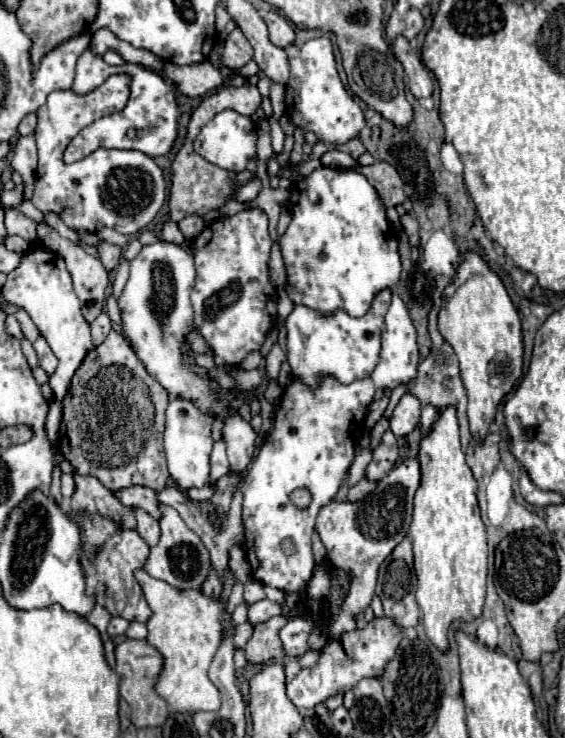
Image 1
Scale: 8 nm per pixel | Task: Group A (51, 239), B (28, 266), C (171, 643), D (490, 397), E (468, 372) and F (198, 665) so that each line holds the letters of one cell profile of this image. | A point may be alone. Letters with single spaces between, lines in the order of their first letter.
A
B
C F
D E

